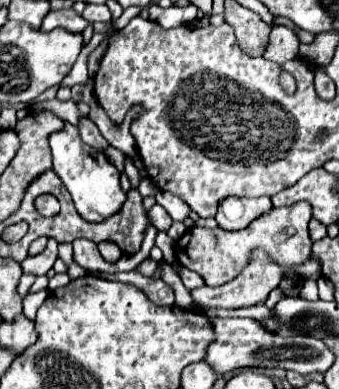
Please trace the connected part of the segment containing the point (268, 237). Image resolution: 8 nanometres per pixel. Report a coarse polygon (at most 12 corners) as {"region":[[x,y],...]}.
{"region":[[309,202],[239,232],[191,228],[181,266],[223,286],[263,250],[291,272],[311,258]]}

